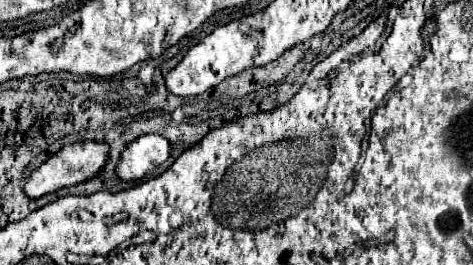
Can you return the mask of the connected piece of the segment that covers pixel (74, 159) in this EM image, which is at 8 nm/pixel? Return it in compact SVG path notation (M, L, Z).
M85 141L79 145L67 145L63 147L59 153L51 155L41 167L37 167L31 177L25 183L25 193L31 199L37 199L41 195L59 191L63 187L71 187L71 185L79 185L83 181L87 181L89 177L93 177L93 173L97 173L105 161L107 161L107 151L109 147L105 143L93 143L93 141Z

